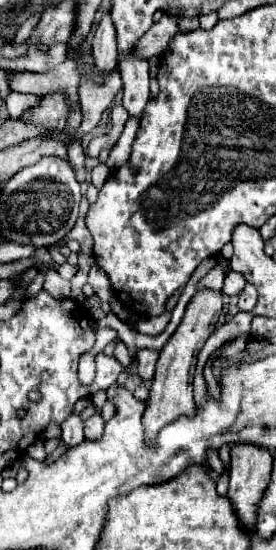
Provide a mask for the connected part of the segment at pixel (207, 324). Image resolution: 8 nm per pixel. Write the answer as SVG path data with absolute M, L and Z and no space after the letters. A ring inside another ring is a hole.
M211 288L197 290L197 294L191 298L191 302L185 310L185 316L183 316L179 328L169 338L165 348L159 352L157 372L153 376L153 384L149 390L149 398L145 400L145 412L143 412L143 428L145 428L145 436L149 440L157 438L161 428L179 420L181 416L193 418L193 412L197 410L197 406L193 402L193 374L195 374L195 366L197 366L197 356L199 356L203 344L207 342L207 338L211 336L211 332L215 330L219 314L221 314L221 292L211 290Z

